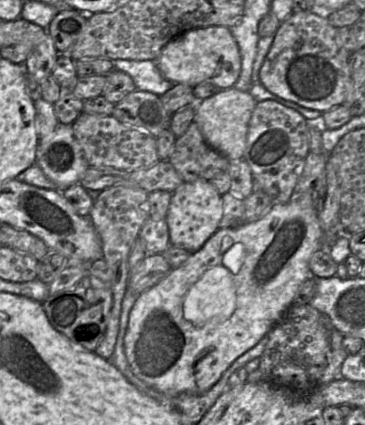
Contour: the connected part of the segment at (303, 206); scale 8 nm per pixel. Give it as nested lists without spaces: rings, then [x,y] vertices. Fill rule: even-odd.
[[[295,191],[287,203],[273,205],[257,221],[218,229],[183,264],[172,268],[157,284],[139,294],[131,309],[124,337],[124,352],[133,373],[147,385],[170,396],[208,391],[238,357],[270,332],[294,304],[301,285],[311,277],[309,260],[323,246],[324,232],[318,218],[317,204],[309,194]],[[221,264],[233,274],[235,308],[228,316],[217,316],[203,325],[195,325],[184,317],[185,295],[208,269]]]

